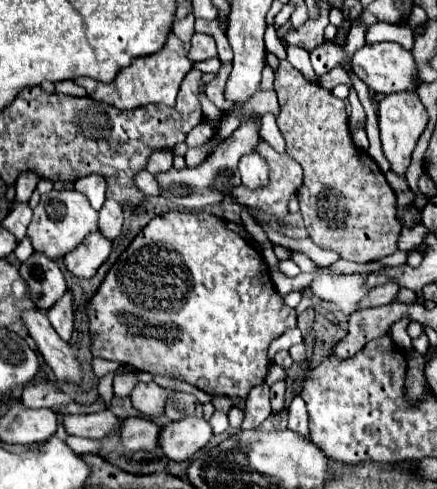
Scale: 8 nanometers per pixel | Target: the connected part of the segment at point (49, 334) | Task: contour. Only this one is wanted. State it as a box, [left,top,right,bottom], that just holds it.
[22,309,82,381]

